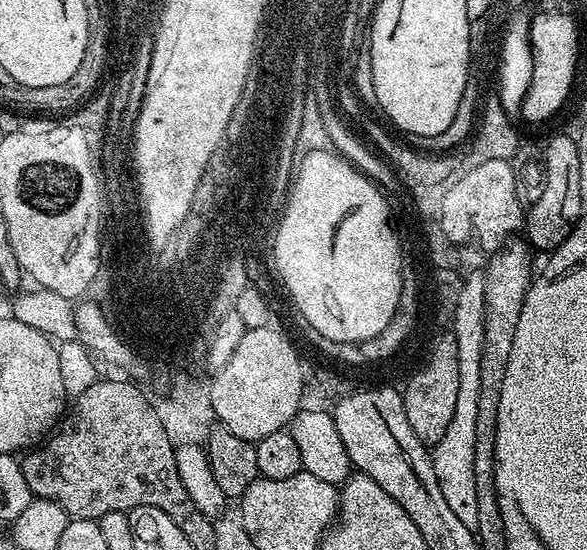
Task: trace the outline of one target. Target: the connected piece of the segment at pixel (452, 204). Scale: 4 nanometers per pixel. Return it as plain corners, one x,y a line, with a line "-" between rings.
507,159
482,161
482,165
474,165
470,173
464,173
456,187
448,191
448,199
444,199
444,218
438,221
438,231
451,243
465,245
473,239
485,247
485,252
491,253
500,250
509,237
523,228
525,218
526,208
518,201
518,193
514,193
511,162

